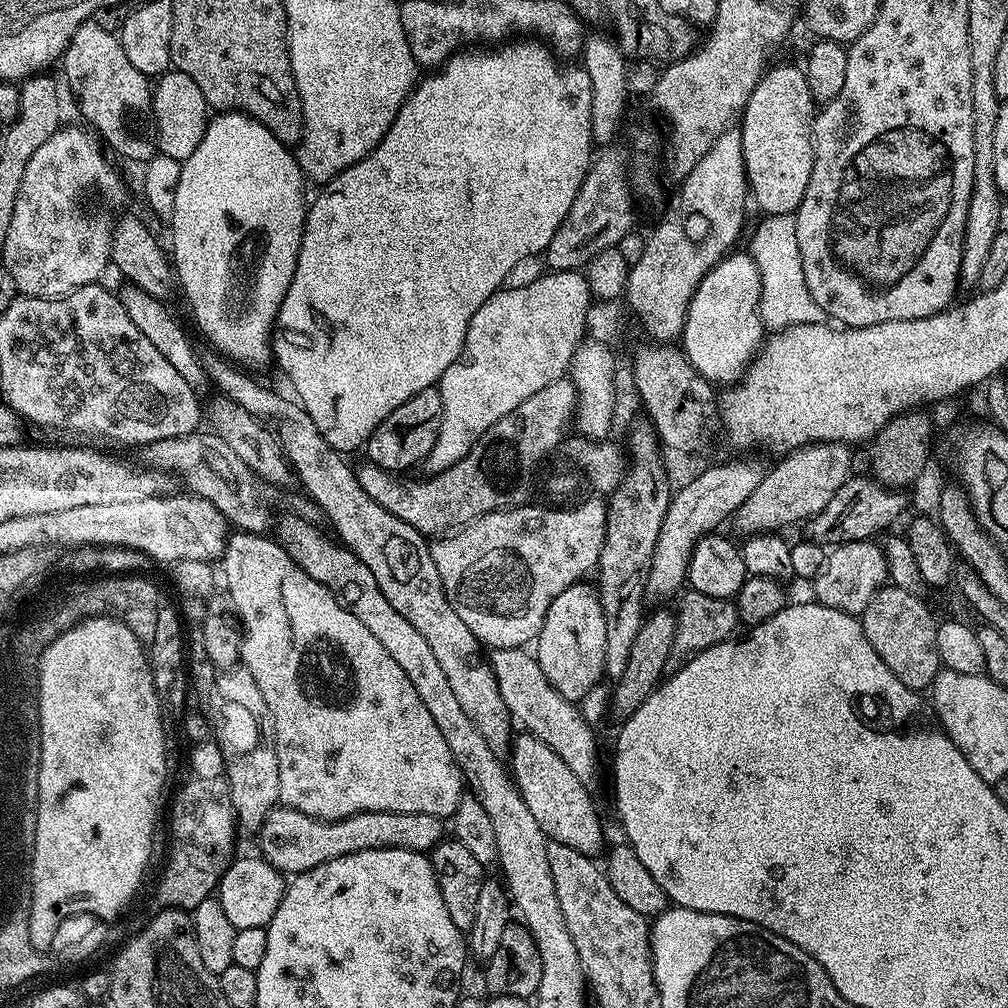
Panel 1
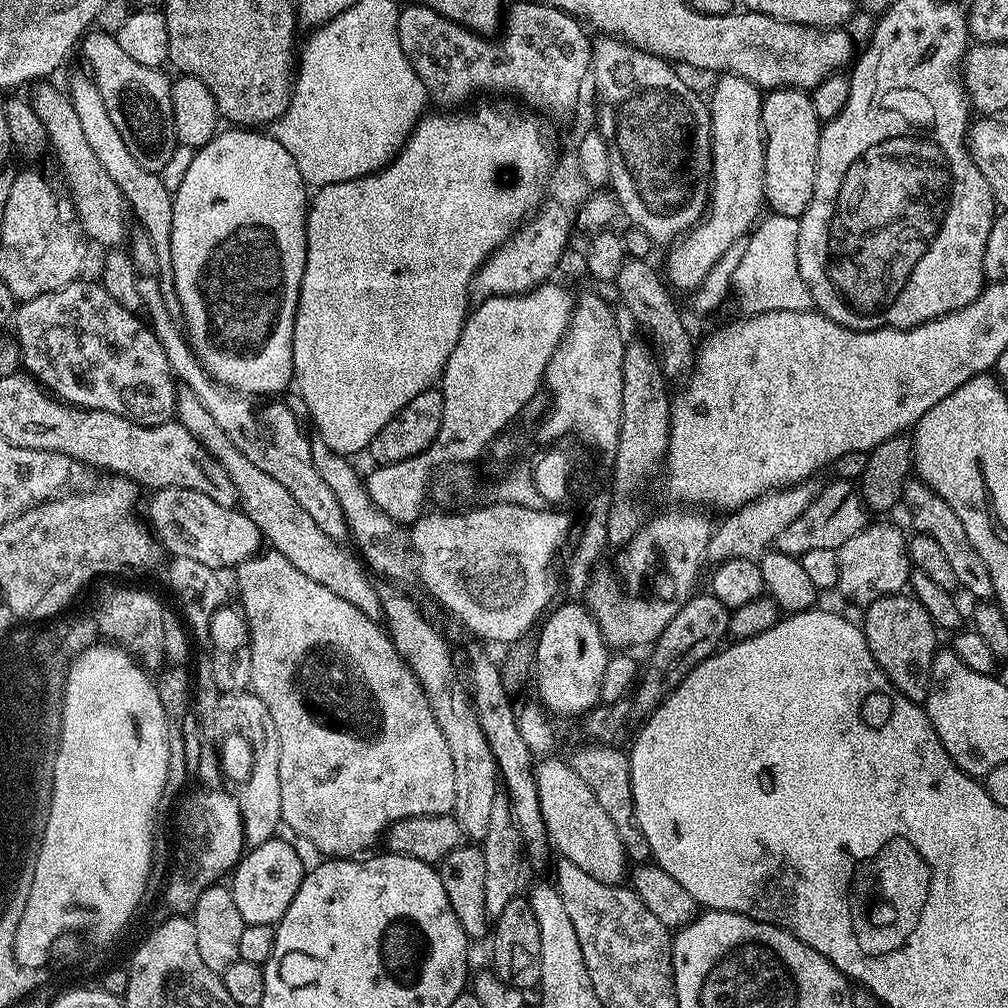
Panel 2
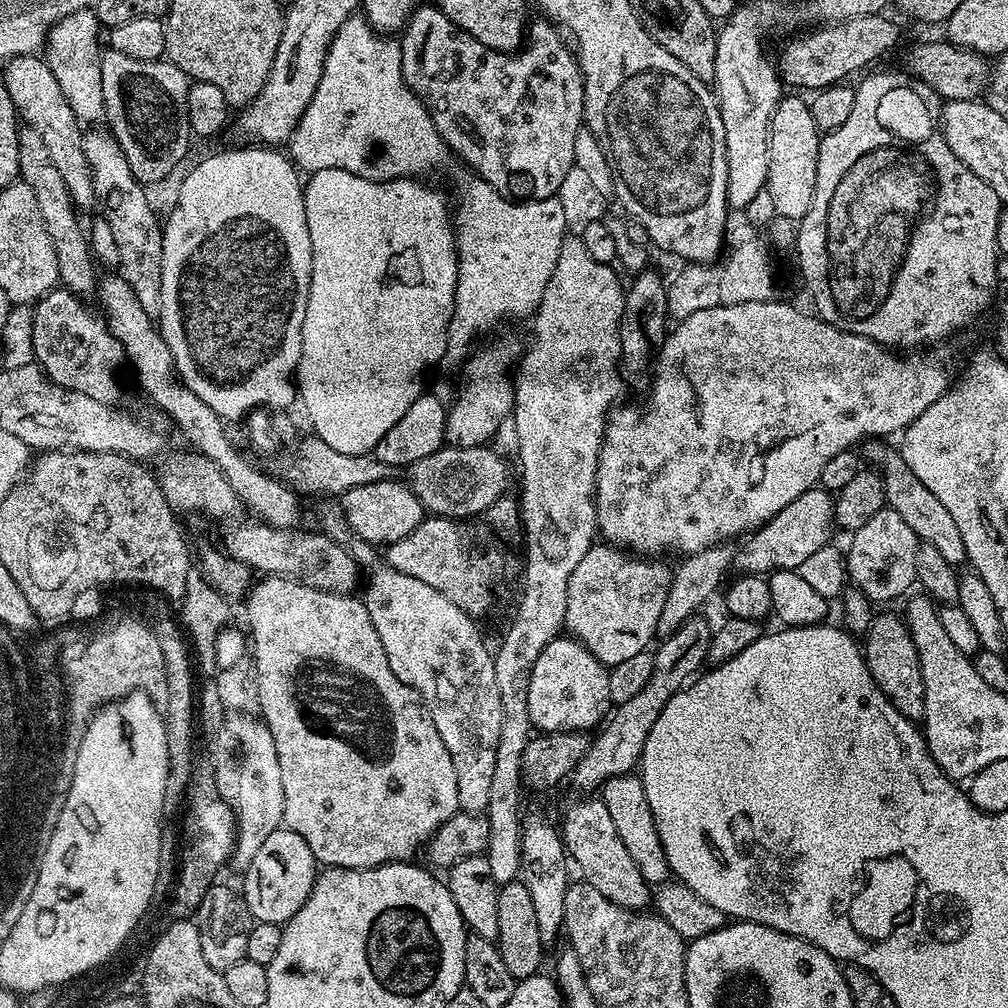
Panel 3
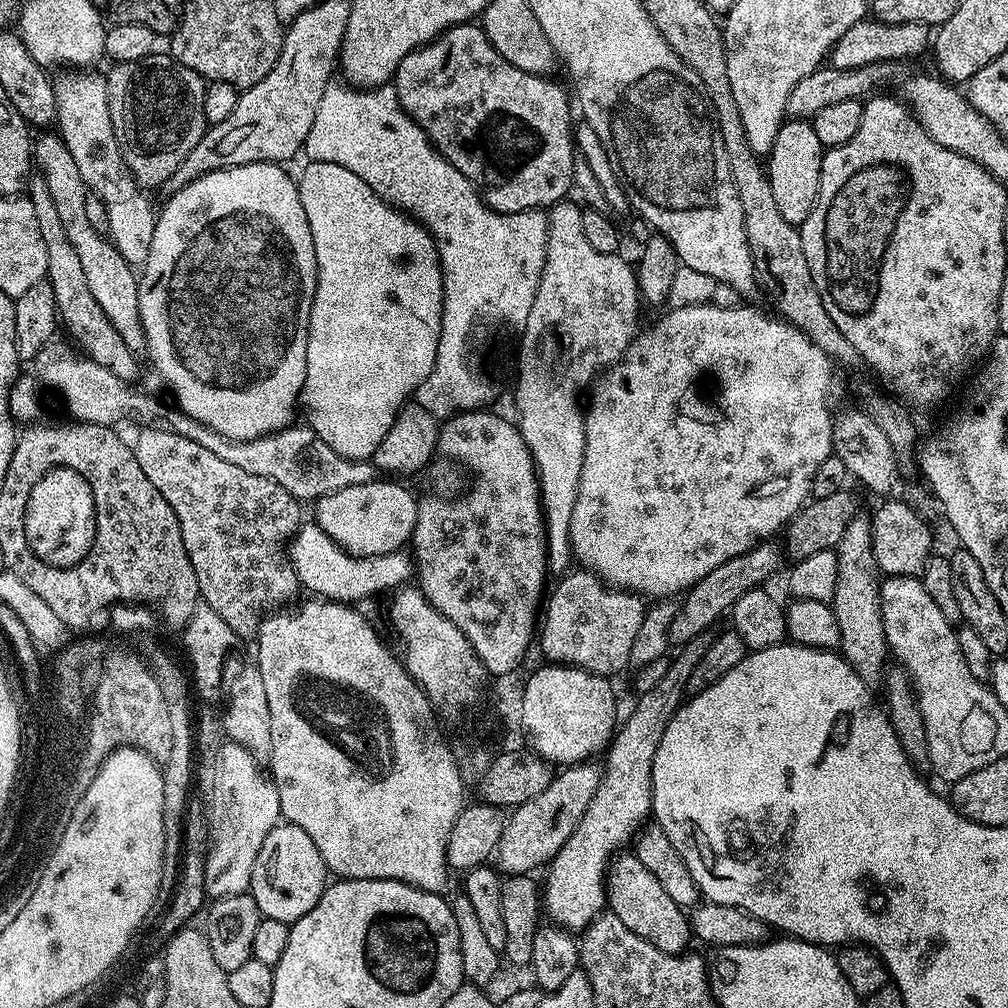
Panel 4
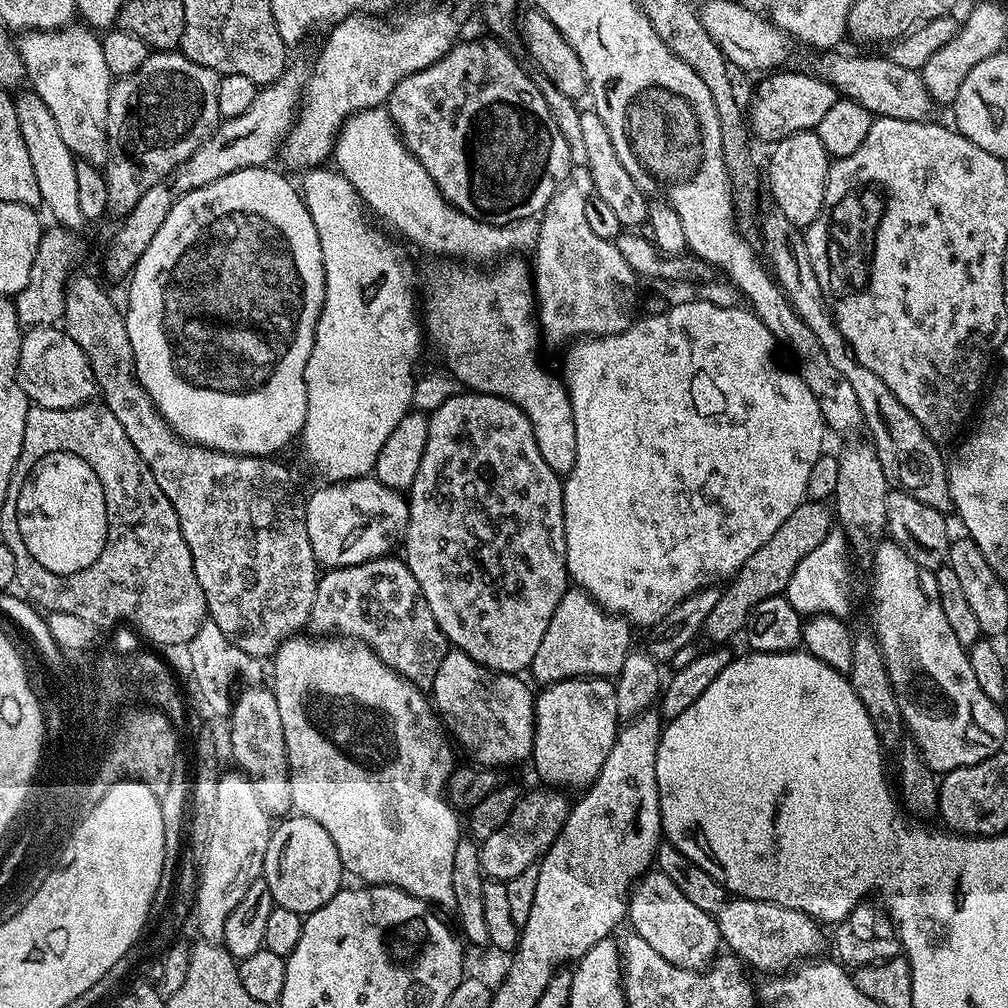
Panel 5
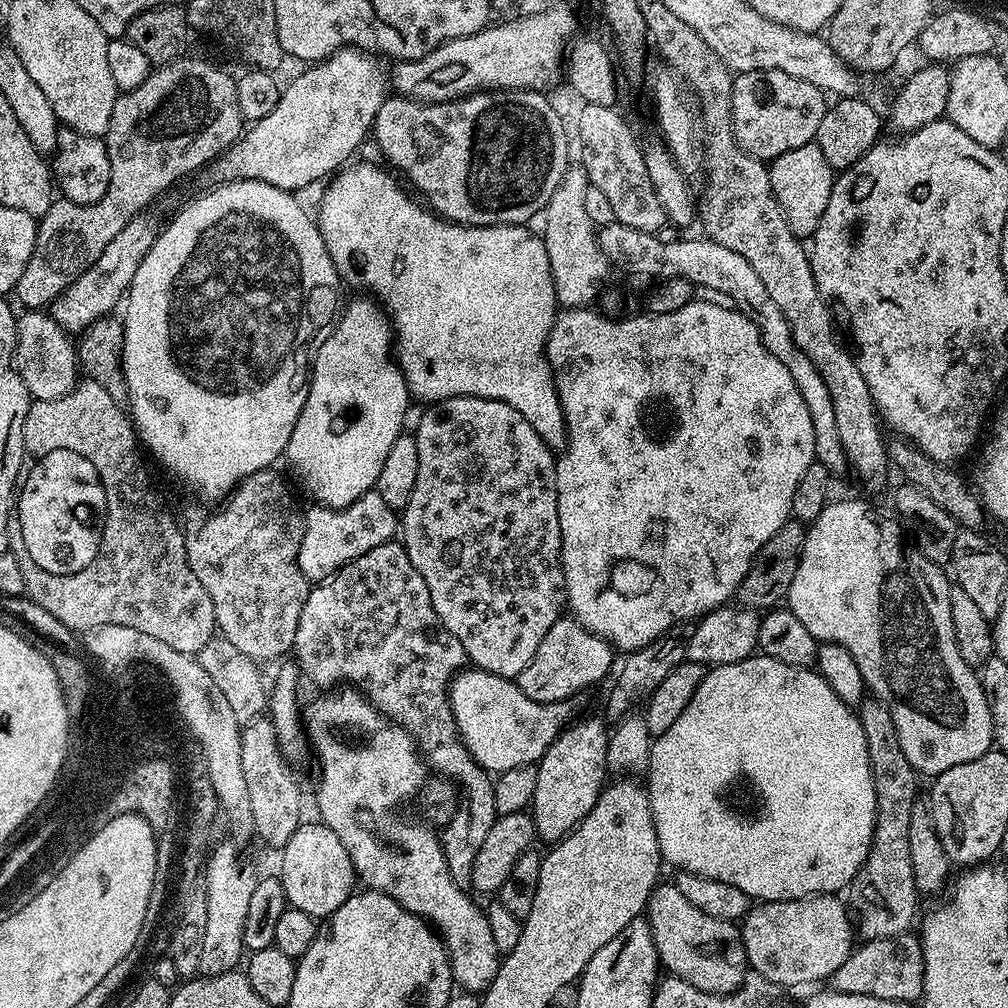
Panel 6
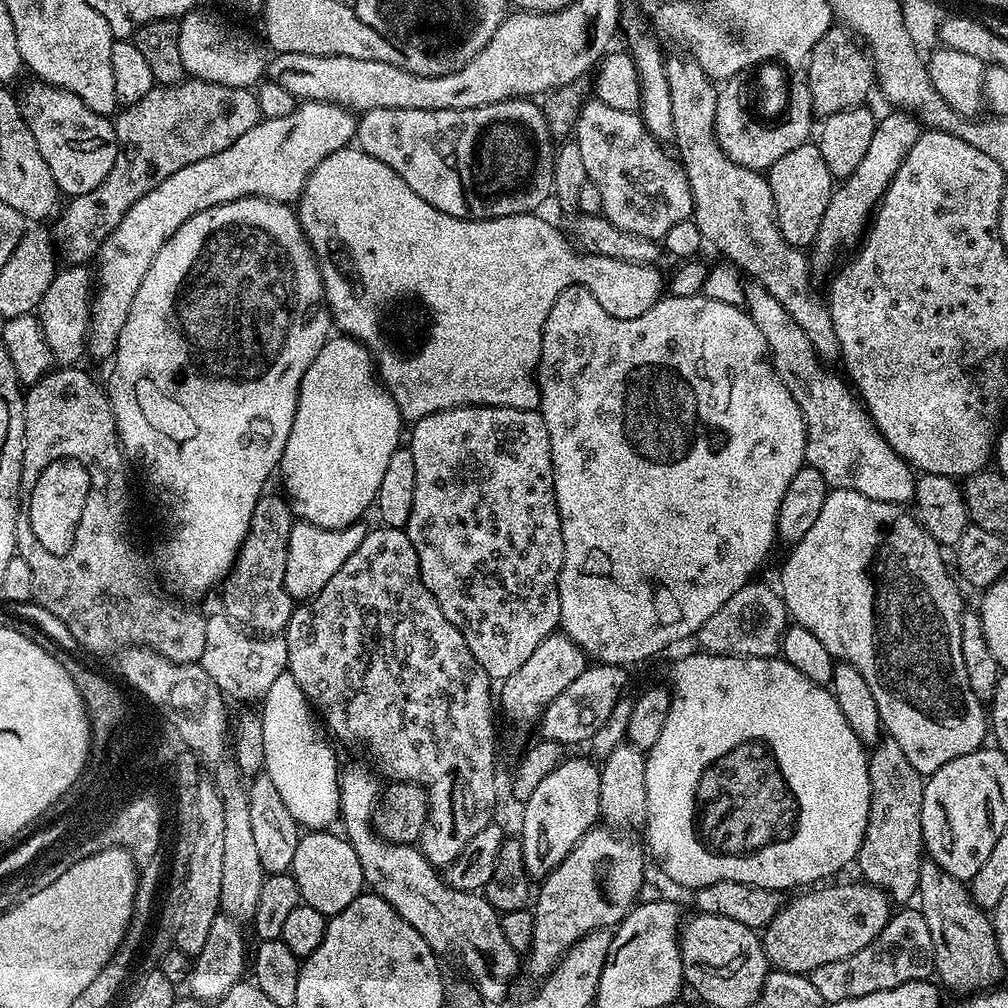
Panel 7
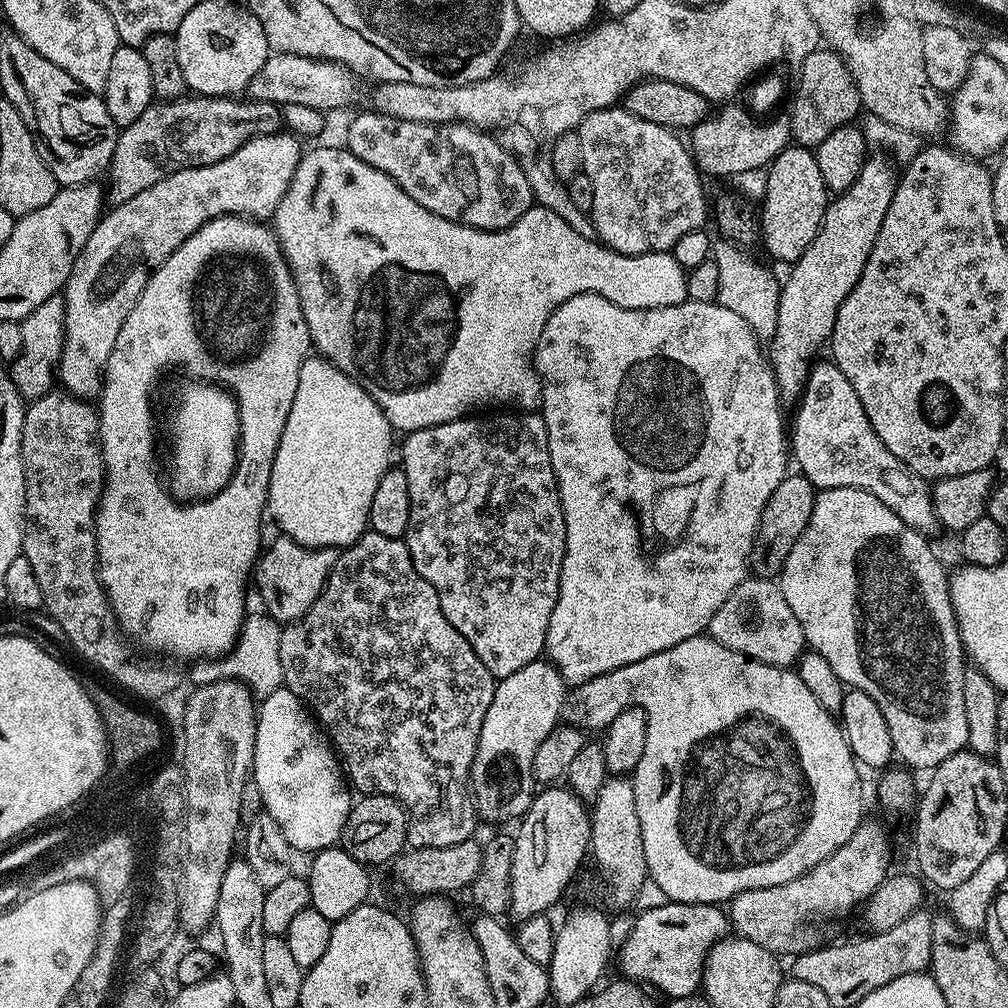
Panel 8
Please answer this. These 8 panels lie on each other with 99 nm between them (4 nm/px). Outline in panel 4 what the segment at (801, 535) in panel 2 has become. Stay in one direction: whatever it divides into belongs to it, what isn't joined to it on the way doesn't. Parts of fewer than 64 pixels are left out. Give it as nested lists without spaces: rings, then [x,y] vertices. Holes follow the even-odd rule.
[[[772,538],[761,540],[750,550],[722,562],[722,566],[714,566],[714,570],[710,570],[710,574],[706,574],[706,578],[702,578],[688,588],[683,597],[685,600],[679,603],[674,622],[670,624],[669,641],[676,646],[687,644],[698,633],[711,629],[713,627],[711,624],[723,612],[725,615],[735,604],[737,598],[746,594],[746,590],[754,590],[767,585],[769,583],[767,580],[780,568],[780,548],[775,544],[776,542]]]

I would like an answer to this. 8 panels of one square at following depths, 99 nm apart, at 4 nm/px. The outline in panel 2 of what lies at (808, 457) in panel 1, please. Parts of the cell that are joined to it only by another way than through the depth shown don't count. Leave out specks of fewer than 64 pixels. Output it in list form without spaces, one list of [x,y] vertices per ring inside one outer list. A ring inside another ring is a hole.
[[[812,482],[793,483],[781,488],[763,492],[753,500],[741,504],[739,508],[729,511],[728,516],[721,524],[715,525],[712,537],[708,543],[707,559],[719,562],[731,556],[741,556],[747,560],[759,557],[769,546],[779,541],[782,530],[810,506],[810,502],[818,491],[817,485]],[[768,544],[768,545],[767,545]]]

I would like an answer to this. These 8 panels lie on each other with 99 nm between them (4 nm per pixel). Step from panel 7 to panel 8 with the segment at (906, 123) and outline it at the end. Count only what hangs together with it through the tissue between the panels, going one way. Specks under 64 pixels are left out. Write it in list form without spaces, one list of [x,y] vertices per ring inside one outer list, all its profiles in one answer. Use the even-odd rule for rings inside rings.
[[[869,155],[862,166],[862,174],[858,174],[854,186],[829,199],[824,221],[814,242],[810,242],[810,246],[806,246],[806,254],[802,254],[802,258],[798,258],[796,263],[787,269],[788,277],[783,277],[778,302],[777,330],[770,341],[772,347],[770,363],[772,373],[776,375],[780,399],[785,405],[792,406],[799,401],[804,392],[804,385],[808,383],[810,362],[817,359],[816,351],[823,344],[825,347],[829,343],[842,302],[850,294],[850,290],[854,290],[858,278],[862,278],[862,270],[870,258],[870,250],[874,250],[878,230],[882,230],[882,218],[886,218],[886,210],[890,210],[890,202],[896,193],[898,168],[896,172],[895,166],[897,167],[887,155]]]

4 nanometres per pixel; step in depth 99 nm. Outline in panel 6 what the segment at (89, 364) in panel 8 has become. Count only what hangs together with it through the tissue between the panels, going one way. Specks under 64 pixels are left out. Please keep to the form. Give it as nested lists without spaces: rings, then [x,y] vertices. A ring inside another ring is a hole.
[[[339,48],[332,56],[327,56],[325,60],[305,67],[308,68],[305,72],[298,73],[288,85],[286,83],[283,85],[280,97],[278,98],[278,106],[274,106],[274,110],[270,110],[270,114],[266,114],[266,118],[255,121],[255,123],[241,135],[240,139],[227,150],[226,154],[221,155],[219,159],[215,161],[214,167],[216,167],[217,176],[215,179],[220,182],[227,182],[229,180],[261,180],[270,186],[286,190],[289,194],[299,193],[299,188],[308,188],[311,184],[318,183],[319,180],[321,180],[321,182],[327,181],[329,177],[339,172],[341,168],[345,167],[345,165],[353,159],[351,156],[355,154],[356,147],[358,147],[364,139],[369,139],[372,123],[378,114],[378,106],[382,106],[382,102],[389,95],[390,76],[386,68],[383,68],[379,63],[383,64],[371,52],[363,52],[360,48]]]

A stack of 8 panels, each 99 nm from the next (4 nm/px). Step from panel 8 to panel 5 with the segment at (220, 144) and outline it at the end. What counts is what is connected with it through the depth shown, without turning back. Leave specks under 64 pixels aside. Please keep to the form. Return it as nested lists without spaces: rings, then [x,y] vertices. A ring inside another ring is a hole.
[[[179,50],[171,52],[153,51],[134,70],[134,74],[119,77],[113,83],[110,102],[108,103],[108,162],[106,179],[108,182],[108,212],[117,218],[127,216],[134,206],[138,206],[138,198],[150,190],[174,166],[186,162],[202,142],[206,142],[214,134],[221,122],[218,106],[218,86],[220,73],[206,66],[198,66],[198,62],[190,62]],[[52,226],[40,237],[38,254],[34,266],[30,269],[30,282],[14,297],[16,317],[25,329],[50,328],[59,325],[64,319],[68,281],[72,279],[80,259],[84,256],[84,240],[79,231],[72,231],[61,226]]]

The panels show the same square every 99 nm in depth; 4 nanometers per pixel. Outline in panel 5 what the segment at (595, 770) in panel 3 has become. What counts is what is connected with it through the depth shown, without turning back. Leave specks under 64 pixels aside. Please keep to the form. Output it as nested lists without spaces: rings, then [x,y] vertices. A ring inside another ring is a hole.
[[[560,790],[540,791],[544,792],[525,791],[510,818],[506,818],[506,822],[502,822],[502,826],[480,844],[480,871],[487,879],[507,882],[518,878],[518,874],[533,867],[554,842],[554,838],[558,838],[568,817],[570,800]]]

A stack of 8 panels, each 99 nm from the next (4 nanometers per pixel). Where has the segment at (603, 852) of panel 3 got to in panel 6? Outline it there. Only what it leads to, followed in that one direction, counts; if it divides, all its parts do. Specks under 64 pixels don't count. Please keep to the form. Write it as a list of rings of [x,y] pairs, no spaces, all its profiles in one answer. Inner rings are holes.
[[[657,883],[655,890],[650,894],[646,909],[646,919],[652,931],[654,946],[656,953],[660,956],[661,965],[665,969],[668,968],[667,971],[671,975],[690,982],[690,986],[698,986],[698,990],[706,990],[723,996],[734,991],[744,981],[750,968],[743,946],[741,929],[731,920],[719,920],[710,918],[710,914],[702,914],[698,906],[690,906],[689,900],[682,895],[682,890],[676,888],[675,883],[664,883]]]

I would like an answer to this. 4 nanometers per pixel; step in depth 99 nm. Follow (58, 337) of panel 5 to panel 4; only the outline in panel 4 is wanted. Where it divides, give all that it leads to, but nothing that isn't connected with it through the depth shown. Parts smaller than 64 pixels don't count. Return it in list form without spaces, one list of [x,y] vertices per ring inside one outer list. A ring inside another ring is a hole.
[[[59,342],[47,344],[34,361],[34,375],[45,389],[53,388],[64,399],[68,412],[75,421],[85,424],[101,424],[103,428],[120,426],[123,420],[137,420],[140,426],[152,426],[164,421],[172,431],[190,438],[206,450],[213,451],[218,458],[239,466],[250,474],[261,475],[278,482],[290,495],[302,502],[314,502],[334,490],[345,489],[350,485],[364,485],[377,479],[378,469],[372,461],[350,460],[340,456],[309,425],[292,424],[270,435],[258,439],[234,439],[220,434],[213,428],[190,418],[177,408],[167,414],[162,405],[152,396],[139,392],[129,381],[118,378],[106,366],[91,358],[79,360],[68,353],[68,348]],[[48,387],[48,388],[47,388]],[[166,416],[166,420],[164,419]],[[160,419],[160,420],[156,420]]]

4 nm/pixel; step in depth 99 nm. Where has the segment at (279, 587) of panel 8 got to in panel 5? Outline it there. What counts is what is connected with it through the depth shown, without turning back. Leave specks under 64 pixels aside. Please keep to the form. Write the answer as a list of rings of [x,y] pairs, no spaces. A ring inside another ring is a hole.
[[[375,475],[360,476],[356,480],[328,482],[311,497],[307,497],[306,534],[310,534],[310,546],[314,550],[317,565],[329,568],[345,568],[373,560],[379,556],[389,555],[392,547],[399,545],[408,528],[408,501],[401,493],[390,490],[390,486],[382,486]]]

